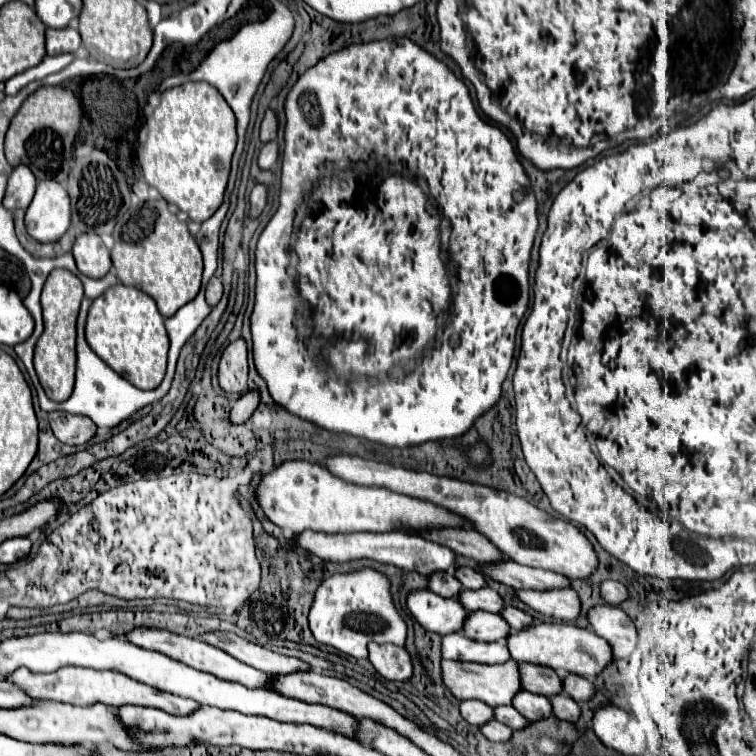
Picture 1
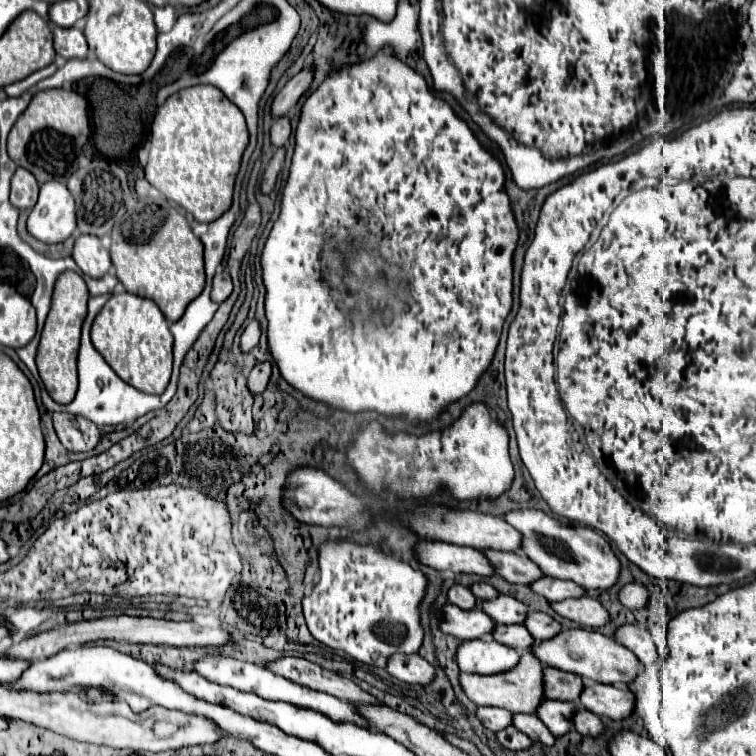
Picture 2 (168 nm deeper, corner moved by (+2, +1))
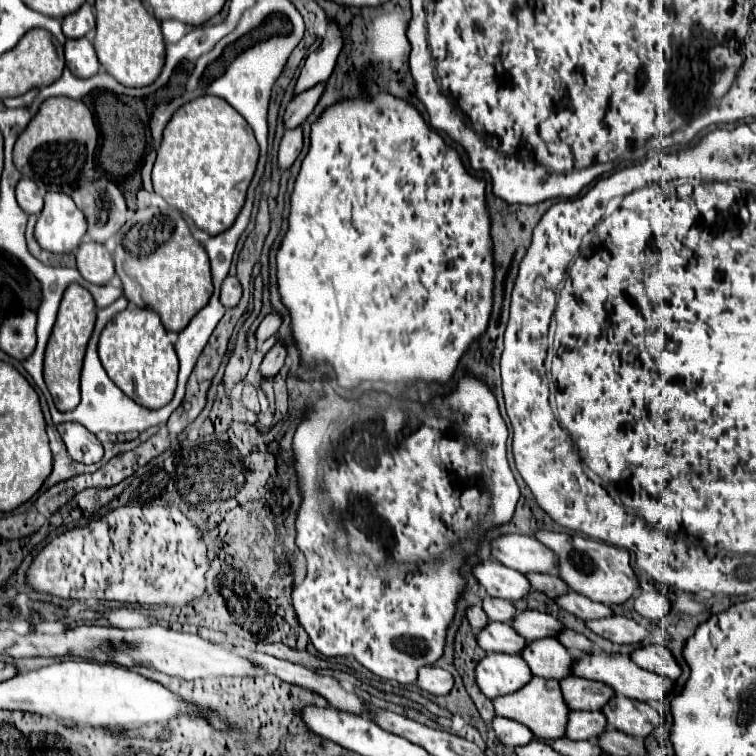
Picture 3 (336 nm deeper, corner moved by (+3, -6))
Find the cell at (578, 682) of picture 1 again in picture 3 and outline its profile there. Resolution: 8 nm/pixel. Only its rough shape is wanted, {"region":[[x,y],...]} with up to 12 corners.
{"region":[[611,697],[601,713],[613,729],[639,739],[661,715],[649,703]]}

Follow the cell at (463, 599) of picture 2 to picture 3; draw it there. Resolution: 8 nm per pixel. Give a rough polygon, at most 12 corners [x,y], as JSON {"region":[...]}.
{"region":[[479,605],[467,607],[473,631],[487,625],[487,615]]}

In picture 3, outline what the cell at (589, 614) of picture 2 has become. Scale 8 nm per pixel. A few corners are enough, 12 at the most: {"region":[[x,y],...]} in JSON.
{"region":[[623,615],[583,621],[613,643],[639,645],[645,627]]}

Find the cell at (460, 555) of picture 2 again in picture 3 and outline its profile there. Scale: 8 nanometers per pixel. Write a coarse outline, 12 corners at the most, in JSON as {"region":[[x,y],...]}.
{"region":[[497,561],[471,571],[493,597],[517,601],[529,593],[525,575]]}

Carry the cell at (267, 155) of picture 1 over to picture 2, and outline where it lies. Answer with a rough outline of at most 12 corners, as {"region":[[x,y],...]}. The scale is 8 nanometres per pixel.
{"region":[[290,118],[272,124],[270,140],[274,148],[284,146],[292,132]]}

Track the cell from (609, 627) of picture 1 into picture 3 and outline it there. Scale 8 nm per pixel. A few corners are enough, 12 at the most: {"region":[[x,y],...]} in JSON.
{"region":[[641,645],[631,659],[661,677],[677,679],[681,669],[663,645]]}

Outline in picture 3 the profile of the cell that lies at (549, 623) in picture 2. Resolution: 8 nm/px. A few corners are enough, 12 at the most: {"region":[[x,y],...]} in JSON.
{"region":[[561,629],[557,641],[575,657],[591,651],[589,639]]}

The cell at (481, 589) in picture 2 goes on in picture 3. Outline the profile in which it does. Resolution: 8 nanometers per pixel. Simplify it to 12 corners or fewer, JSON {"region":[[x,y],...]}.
{"region":[[487,595],[483,611],[491,621],[511,623],[515,607],[507,599]]}

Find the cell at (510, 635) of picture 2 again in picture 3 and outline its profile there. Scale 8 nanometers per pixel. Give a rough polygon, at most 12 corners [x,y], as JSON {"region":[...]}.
{"region":[[535,639],[521,657],[533,675],[571,675],[573,655],[555,639]]}

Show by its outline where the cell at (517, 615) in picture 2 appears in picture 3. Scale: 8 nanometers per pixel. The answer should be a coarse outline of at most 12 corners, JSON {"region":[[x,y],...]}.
{"region":[[525,609],[511,627],[527,641],[555,637],[563,625],[549,613]]}

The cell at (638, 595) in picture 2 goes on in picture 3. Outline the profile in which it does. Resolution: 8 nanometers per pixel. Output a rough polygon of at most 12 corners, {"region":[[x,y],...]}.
{"region":[[643,591],[635,599],[635,611],[661,621],[671,609],[659,591]]}

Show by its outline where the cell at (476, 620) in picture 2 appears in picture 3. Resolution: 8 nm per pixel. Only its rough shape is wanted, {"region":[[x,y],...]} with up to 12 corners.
{"region":[[490,621],[477,633],[487,653],[519,653],[527,643],[509,623]]}

